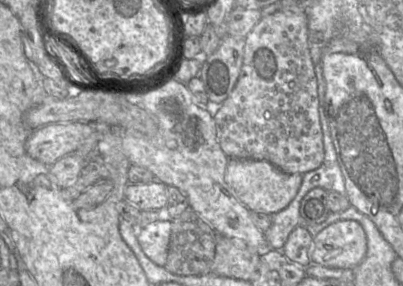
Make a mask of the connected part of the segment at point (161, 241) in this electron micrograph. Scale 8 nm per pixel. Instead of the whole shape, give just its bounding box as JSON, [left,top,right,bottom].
[137,217,172,266]

